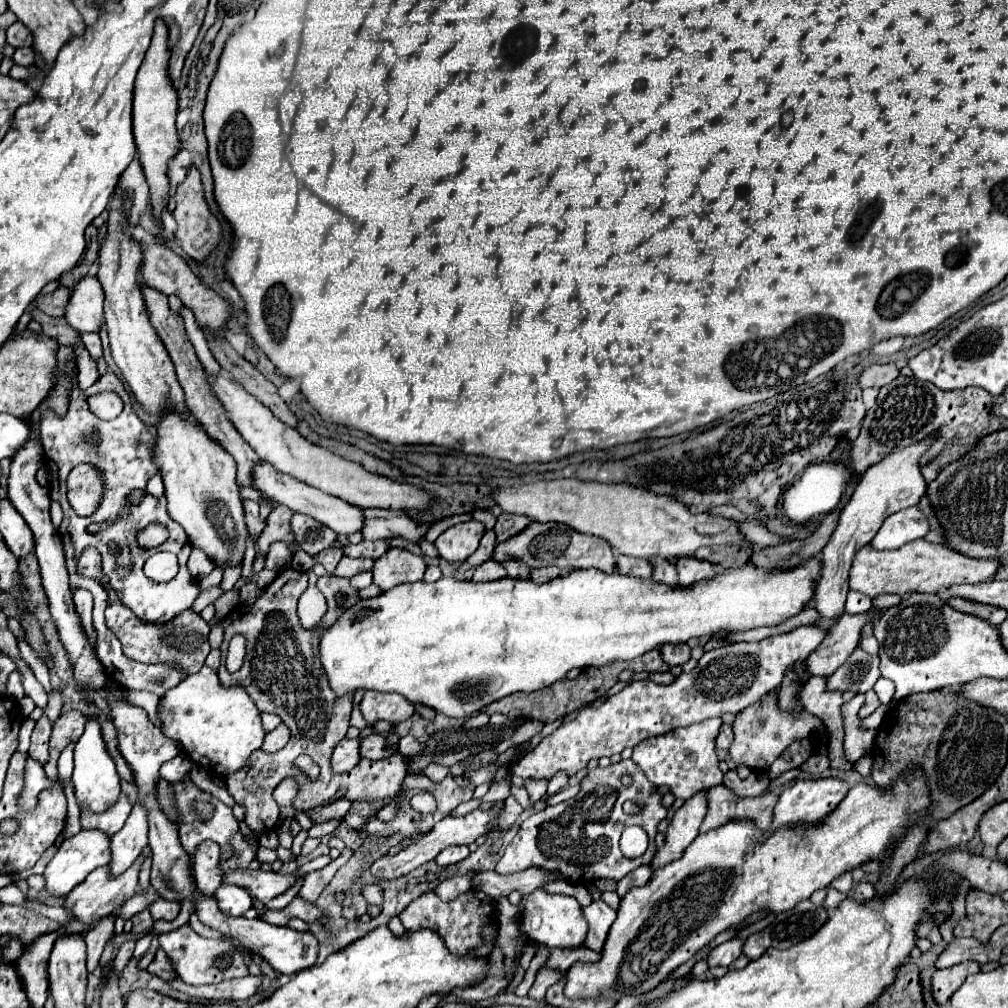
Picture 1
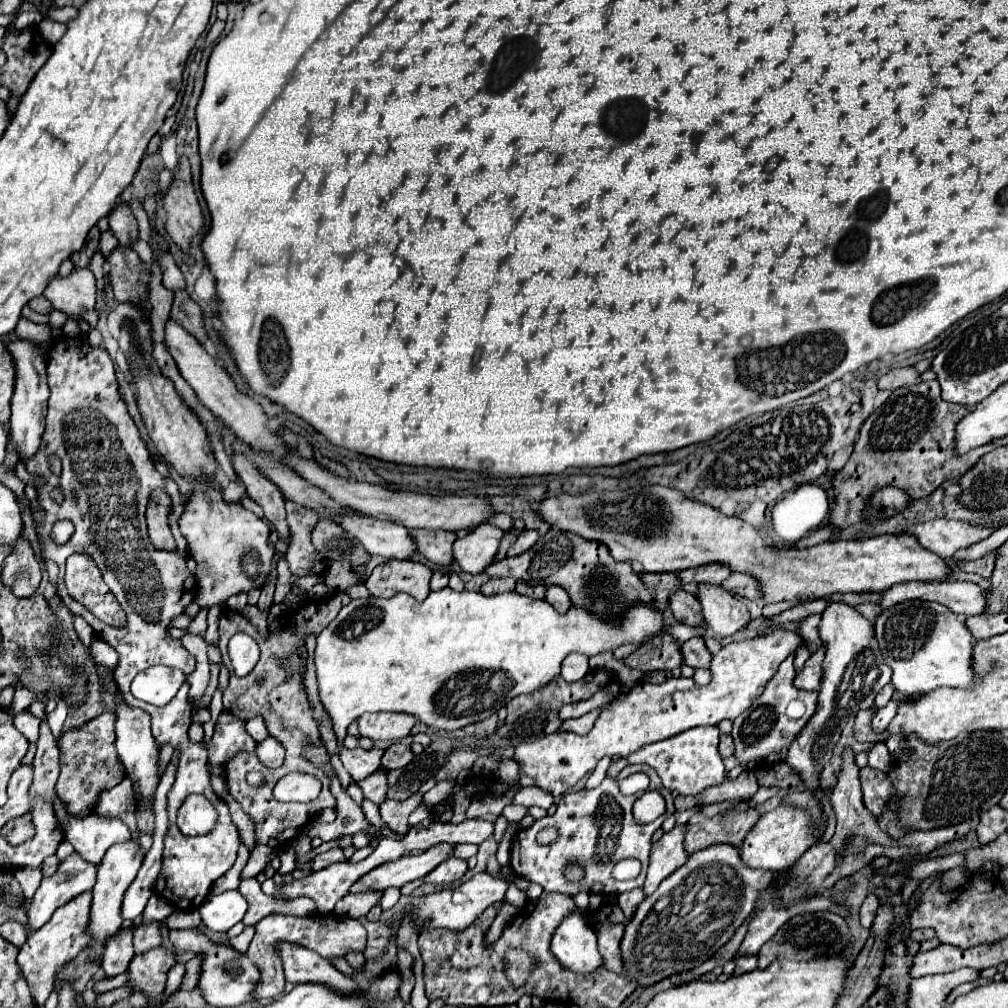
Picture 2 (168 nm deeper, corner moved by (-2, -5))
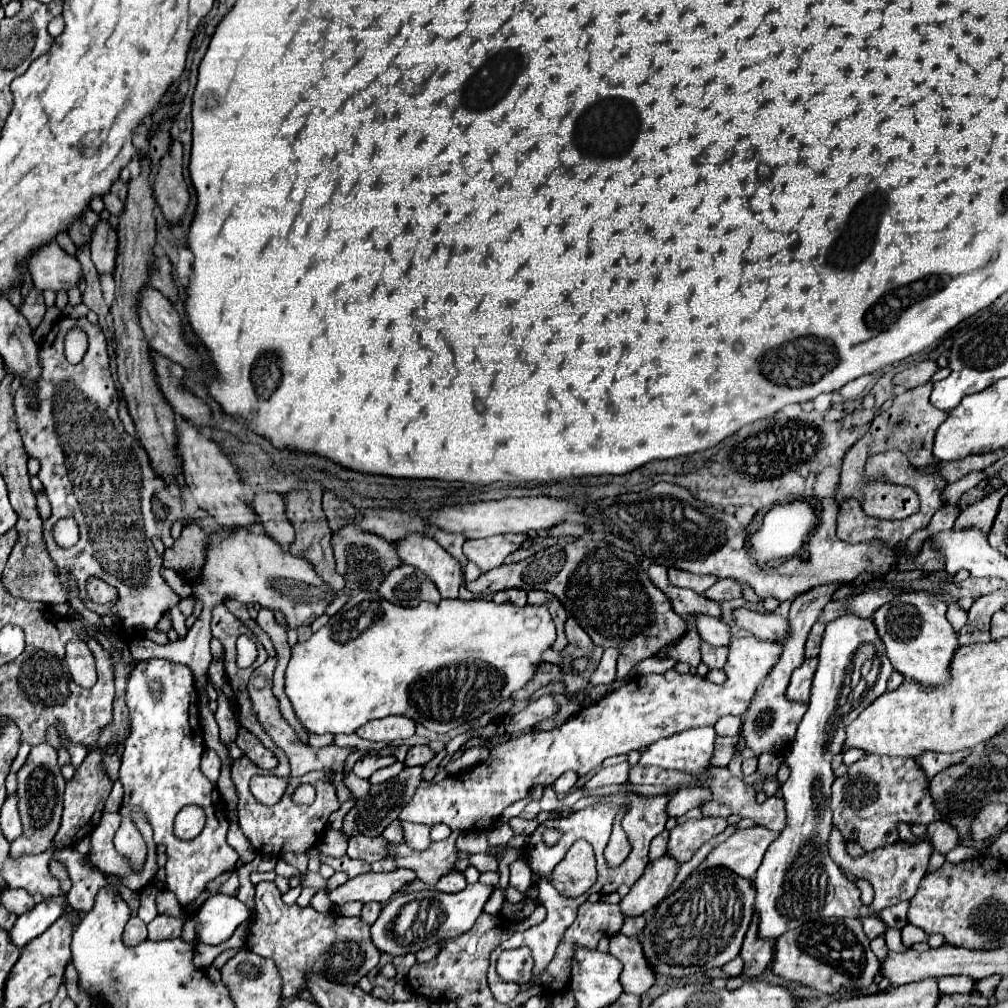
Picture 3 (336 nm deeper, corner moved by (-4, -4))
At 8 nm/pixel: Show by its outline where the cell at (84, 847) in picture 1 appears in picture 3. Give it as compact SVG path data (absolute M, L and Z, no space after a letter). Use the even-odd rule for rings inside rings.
M54 899L52 901L42 901L32 911L20 915L18 921L14 923L12 931L10 931L12 945L22 949L34 937L42 935L60 917L64 905L66 905L66 899L62 899L62 901L60 899L56 899L56 901Z

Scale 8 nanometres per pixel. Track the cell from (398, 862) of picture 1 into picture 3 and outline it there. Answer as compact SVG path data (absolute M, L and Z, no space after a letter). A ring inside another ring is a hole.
M398 869L394 873L364 873L350 879L342 887L328 891L328 899L334 905L344 905L350 901L386 903L402 885L414 881L414 877L416 875L408 869Z

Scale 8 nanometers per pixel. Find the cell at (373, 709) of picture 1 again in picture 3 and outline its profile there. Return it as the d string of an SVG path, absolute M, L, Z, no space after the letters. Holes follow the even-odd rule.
M384 717L376 721L368 721L356 731L358 737L368 741L386 741L386 743L398 743L404 739L410 739L414 735L414 721L408 717Z

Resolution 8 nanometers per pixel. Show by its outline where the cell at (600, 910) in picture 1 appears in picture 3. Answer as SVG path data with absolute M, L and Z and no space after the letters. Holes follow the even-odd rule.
M618 935L610 939L610 953L620 959L624 965L624 971L620 975L620 983L626 993L644 995L656 981L656 975L652 973L652 967L648 961L644 961L642 945L636 937Z

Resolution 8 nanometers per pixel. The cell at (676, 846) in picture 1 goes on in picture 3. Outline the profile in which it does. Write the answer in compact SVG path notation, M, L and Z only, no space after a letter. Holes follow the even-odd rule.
M660 857L644 869L644 875L632 885L630 893L620 899L620 911L624 917L638 917L656 907L668 893L676 877L678 863L672 857Z

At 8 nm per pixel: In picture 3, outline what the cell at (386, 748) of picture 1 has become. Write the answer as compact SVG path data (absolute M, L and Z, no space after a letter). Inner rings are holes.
M414 745L406 753L406 765L426 765L436 753L428 745Z

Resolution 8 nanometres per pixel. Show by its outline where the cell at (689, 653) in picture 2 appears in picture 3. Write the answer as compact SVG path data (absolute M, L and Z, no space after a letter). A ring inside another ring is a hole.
M702 643L702 663L706 663L710 669L722 669L728 659L728 647L712 647L708 643Z

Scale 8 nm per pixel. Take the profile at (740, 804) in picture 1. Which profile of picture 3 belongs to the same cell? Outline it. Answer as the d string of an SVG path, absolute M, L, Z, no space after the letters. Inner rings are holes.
M690 819L670 831L666 855L674 857L678 863L690 861L690 857L706 843L710 837L722 833L726 827L724 819Z

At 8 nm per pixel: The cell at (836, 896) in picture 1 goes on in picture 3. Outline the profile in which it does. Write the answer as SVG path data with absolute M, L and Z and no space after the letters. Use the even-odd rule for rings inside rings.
M948 821L930 823L928 825L928 837L942 855L958 845L958 831L952 825L948 825Z

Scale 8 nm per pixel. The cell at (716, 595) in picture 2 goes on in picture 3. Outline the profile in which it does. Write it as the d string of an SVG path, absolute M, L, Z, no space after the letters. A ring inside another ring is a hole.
M736 609L734 619L742 629L748 629L758 639L782 643L784 637L788 637L788 619L782 617L782 615Z

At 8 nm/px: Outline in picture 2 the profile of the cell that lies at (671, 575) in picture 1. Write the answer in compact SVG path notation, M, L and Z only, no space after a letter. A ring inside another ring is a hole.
M684 588L674 590L674 594L670 596L670 602L668 602L668 608L672 610L672 614L678 622L684 622L690 626L698 626L704 622L698 600L690 592L686 592Z

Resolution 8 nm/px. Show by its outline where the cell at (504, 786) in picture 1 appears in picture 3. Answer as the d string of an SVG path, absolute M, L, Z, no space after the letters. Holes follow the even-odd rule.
M568 771L566 775L560 775L560 777L558 777L558 781L554 783L554 791L556 791L558 795L566 795L566 793L570 793L570 791L574 789L574 785L576 785L576 781L578 781L578 777L576 777L576 773L572 773L572 771Z

